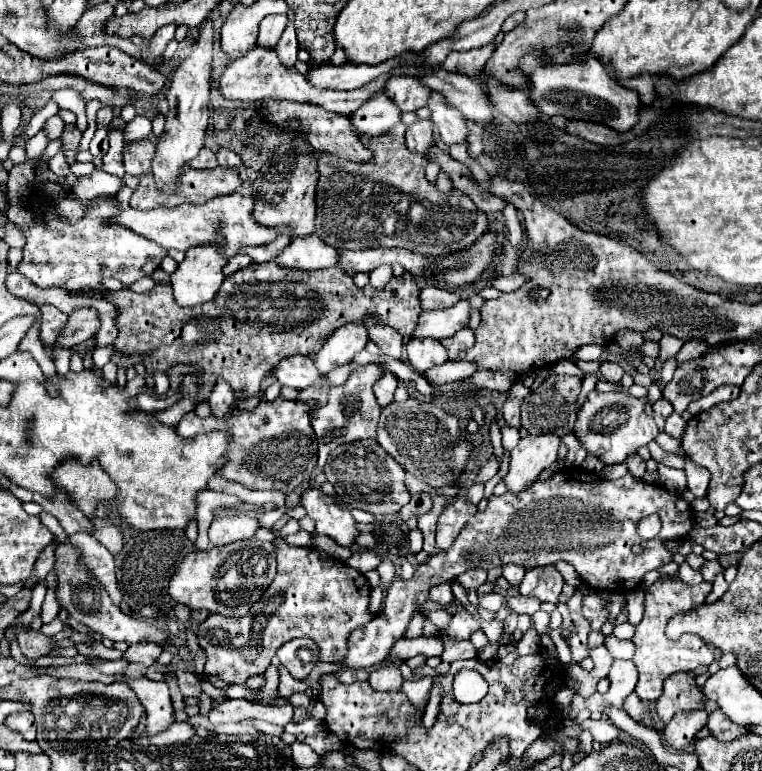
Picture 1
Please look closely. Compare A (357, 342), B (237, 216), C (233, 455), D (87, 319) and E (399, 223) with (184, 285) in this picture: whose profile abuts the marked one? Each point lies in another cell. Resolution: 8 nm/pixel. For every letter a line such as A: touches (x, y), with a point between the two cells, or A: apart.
A: apart
B: touches (211, 241)
C: apart
D: apart
E: apart

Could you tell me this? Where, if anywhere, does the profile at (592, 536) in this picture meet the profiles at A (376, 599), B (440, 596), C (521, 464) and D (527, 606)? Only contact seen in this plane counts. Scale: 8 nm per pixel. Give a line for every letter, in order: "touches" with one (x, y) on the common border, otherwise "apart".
A: touches (381, 605)
B: touches (436, 585)
C: touches (522, 489)
D: apart

